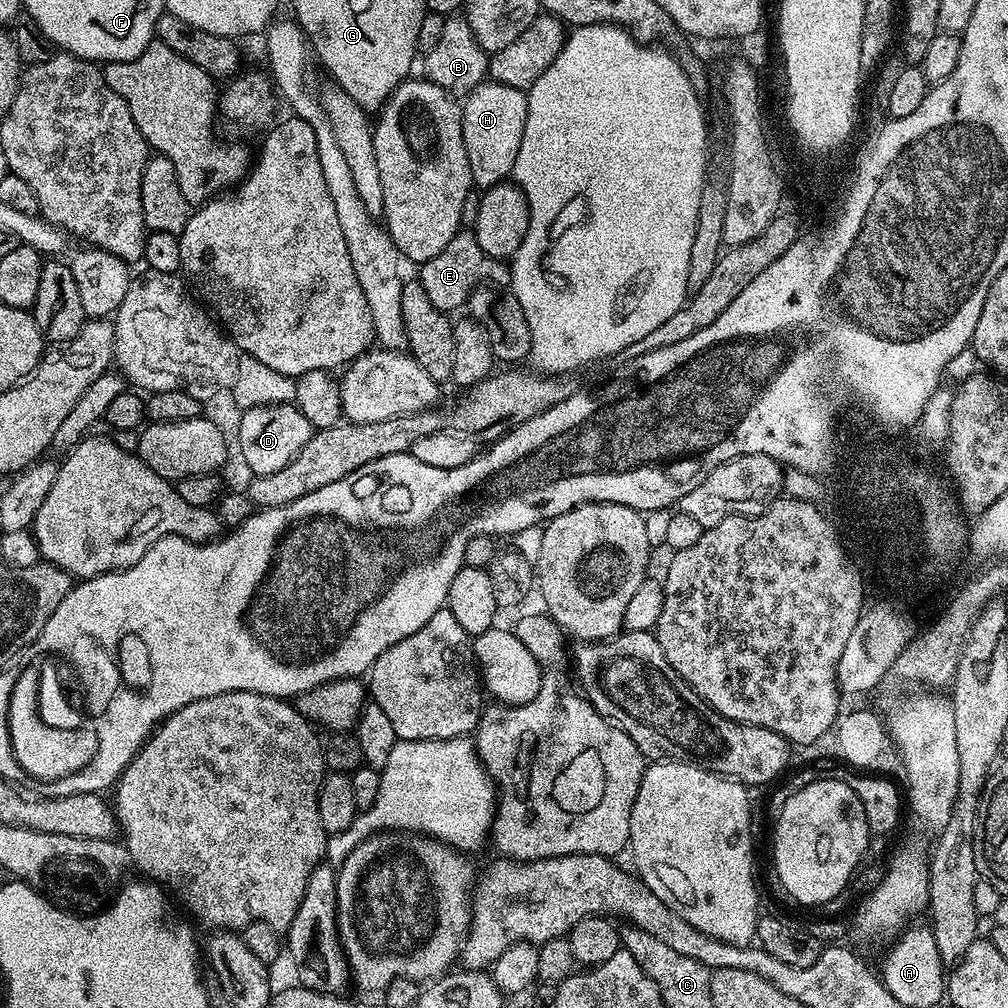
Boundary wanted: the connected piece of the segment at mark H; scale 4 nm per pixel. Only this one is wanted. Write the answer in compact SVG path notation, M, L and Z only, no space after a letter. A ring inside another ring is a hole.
M493 80L479 84L463 101L463 141L473 183L481 189L503 183L512 173L528 113L527 93Z

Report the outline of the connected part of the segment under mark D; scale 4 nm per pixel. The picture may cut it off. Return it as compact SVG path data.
M293 403L269 404L250 408L240 417L240 456L252 476L266 476L282 470L310 442L314 431L300 409Z

